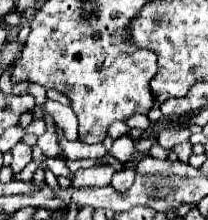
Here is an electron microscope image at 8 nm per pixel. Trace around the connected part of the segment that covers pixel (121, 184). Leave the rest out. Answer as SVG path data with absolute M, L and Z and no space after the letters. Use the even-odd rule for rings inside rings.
M129 166L129 168L125 168L125 170L121 170L121 172L115 172L113 174L113 180L111 180L111 186L113 188L117 188L119 192L125 192L125 190L129 190L131 186L133 186L133 168Z

